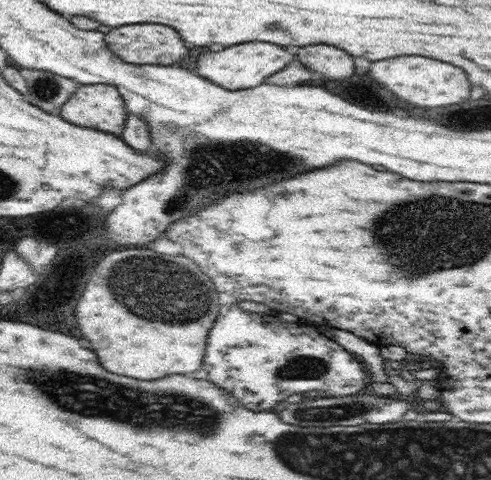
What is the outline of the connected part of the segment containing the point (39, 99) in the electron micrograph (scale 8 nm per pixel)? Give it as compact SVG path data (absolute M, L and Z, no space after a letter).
M27 70L25 80L27 81L27 92L25 99L46 110L48 114L60 114L60 108L80 86L78 82L59 77L56 74L40 70Z

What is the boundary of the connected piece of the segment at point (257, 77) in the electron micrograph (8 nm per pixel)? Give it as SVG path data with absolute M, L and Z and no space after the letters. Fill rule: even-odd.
M246 42L240 46L230 46L220 52L208 52L198 58L197 74L226 88L226 90L249 89L258 86L272 74L277 74L288 66L294 56L280 46L268 42Z

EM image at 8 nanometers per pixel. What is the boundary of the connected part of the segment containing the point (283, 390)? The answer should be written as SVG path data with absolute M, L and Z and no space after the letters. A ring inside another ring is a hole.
M238 302L226 304L226 306L222 304L222 306L220 306L214 326L212 326L208 334L204 356L204 366L202 366L202 368L208 372L207 379L210 382L213 382L216 386L226 391L230 391L230 393L232 393L232 395L234 395L238 401L242 402L242 407L248 410L254 410L254 412L270 410L270 408L272 408L272 406L276 406L278 402L280 402L280 404L284 404L284 400L291 394L310 392L310 390L320 390L320 392L324 392L327 397L343 397L353 395L364 391L369 382L368 372L363 362L358 361L355 358L354 353L348 352L334 339L326 337L321 329L317 328L316 326L314 328L312 326L300 326L296 319L288 318L286 316L271 316L269 313L261 314L248 311L245 312L244 310L240 309Z

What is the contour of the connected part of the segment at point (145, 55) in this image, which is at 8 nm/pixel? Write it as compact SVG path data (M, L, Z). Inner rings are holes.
M138 24L138 26L118 26L106 34L106 44L112 52L116 52L124 62L130 64L175 65L188 52L182 38L170 28L162 24Z

